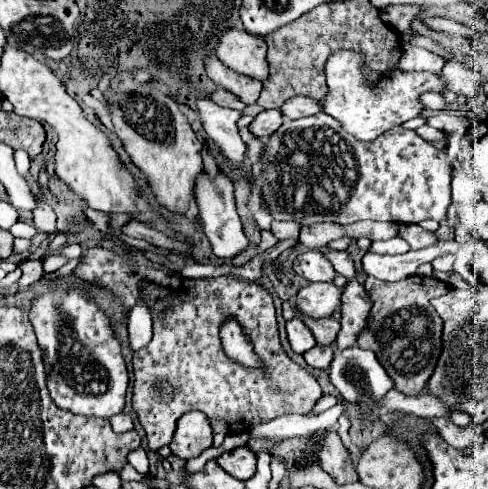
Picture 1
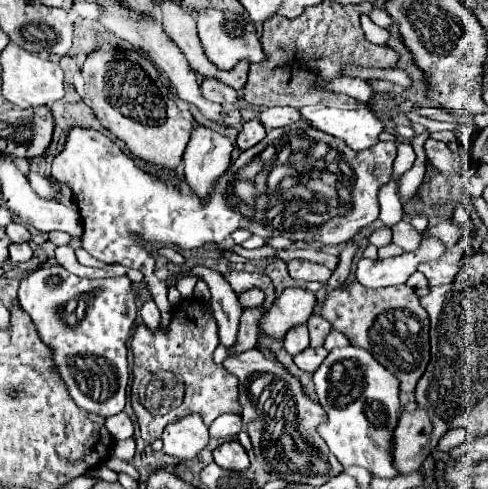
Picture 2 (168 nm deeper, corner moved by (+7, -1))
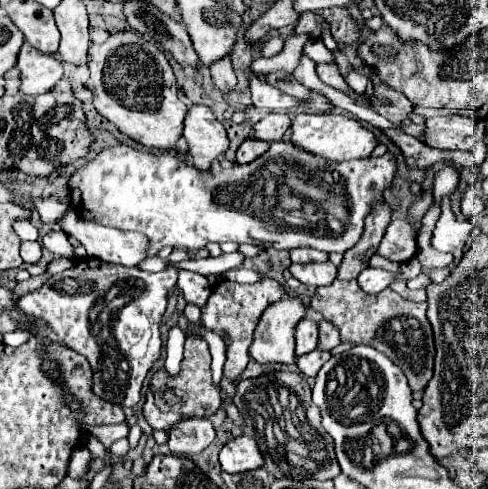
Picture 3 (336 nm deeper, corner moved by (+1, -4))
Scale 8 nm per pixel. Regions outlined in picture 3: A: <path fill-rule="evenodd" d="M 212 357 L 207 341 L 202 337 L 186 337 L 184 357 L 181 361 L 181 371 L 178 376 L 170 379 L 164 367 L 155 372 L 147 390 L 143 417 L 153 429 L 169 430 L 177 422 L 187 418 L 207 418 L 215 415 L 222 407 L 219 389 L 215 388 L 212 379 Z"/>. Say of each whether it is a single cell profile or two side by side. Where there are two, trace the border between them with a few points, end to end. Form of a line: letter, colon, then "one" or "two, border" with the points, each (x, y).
A: one

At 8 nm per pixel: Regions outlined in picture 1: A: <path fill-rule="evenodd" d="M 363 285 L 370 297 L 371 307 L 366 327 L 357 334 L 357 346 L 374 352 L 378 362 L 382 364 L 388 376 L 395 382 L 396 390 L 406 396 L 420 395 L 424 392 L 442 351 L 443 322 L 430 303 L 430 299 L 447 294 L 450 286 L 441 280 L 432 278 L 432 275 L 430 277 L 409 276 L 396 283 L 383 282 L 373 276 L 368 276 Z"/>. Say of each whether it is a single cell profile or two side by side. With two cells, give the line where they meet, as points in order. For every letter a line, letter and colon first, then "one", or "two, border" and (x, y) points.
A: one

